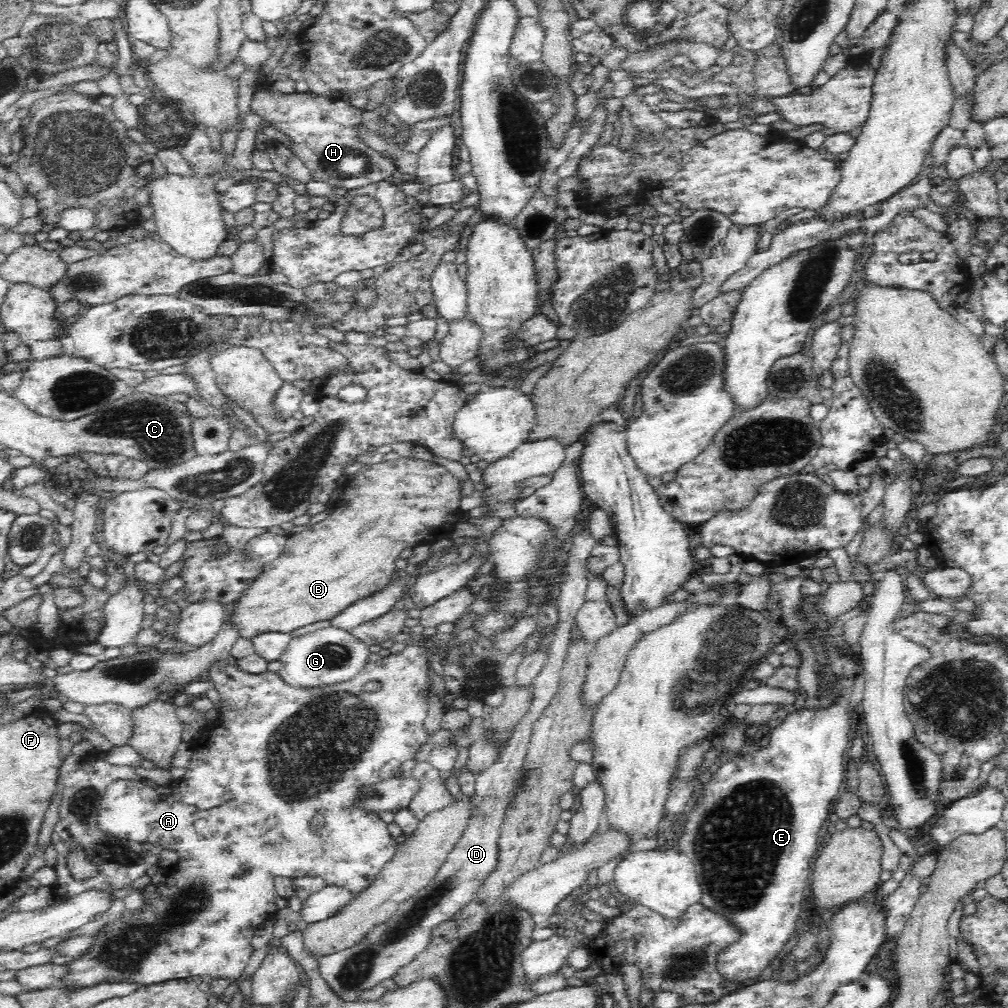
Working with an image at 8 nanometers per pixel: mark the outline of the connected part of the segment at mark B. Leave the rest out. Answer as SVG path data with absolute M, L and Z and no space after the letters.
M392 456L386 460L364 466L341 486L343 499L335 503L333 512L324 520L287 537L285 551L257 574L256 582L243 592L232 607L226 606L227 618L239 628L242 638L252 639L262 632L290 633L301 627L330 621L348 606L368 596L378 594L389 584L395 572L394 564L406 548L420 544L435 544L446 537L456 521L464 515L461 508L462 480L456 478L443 465L426 460Z

